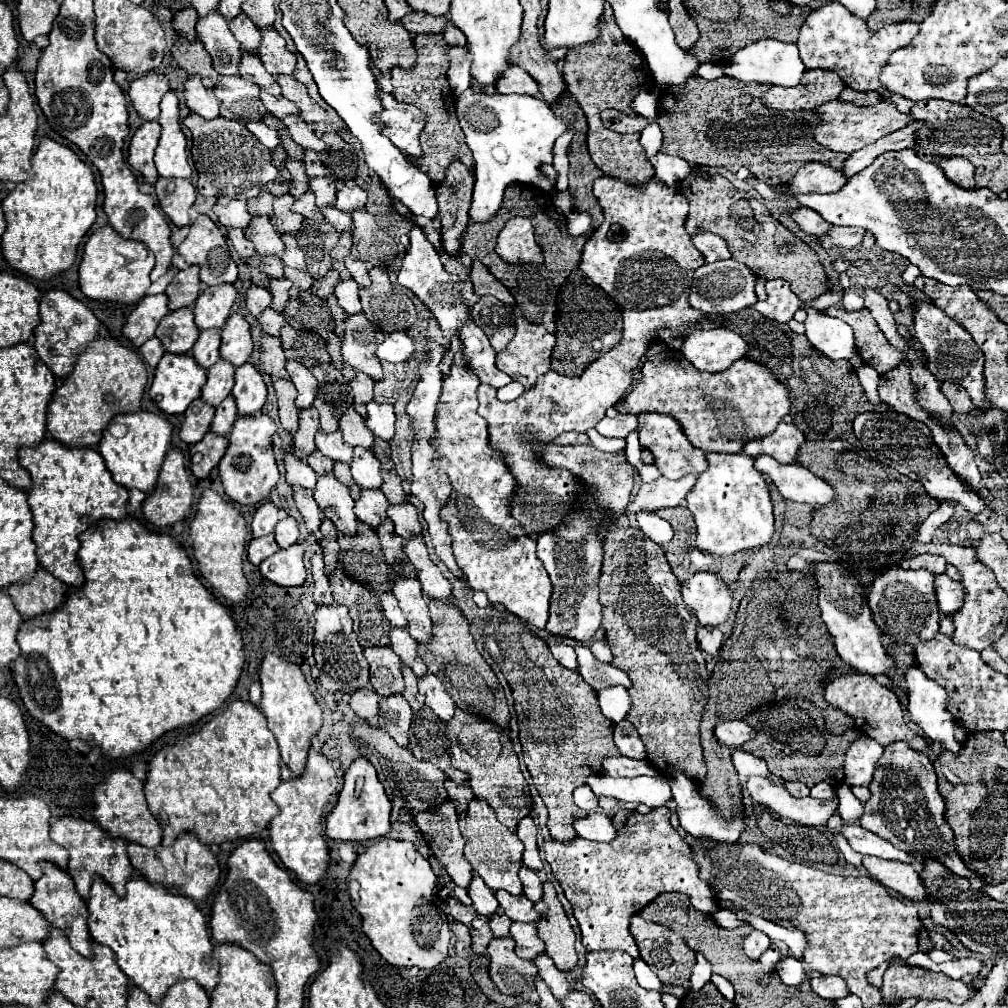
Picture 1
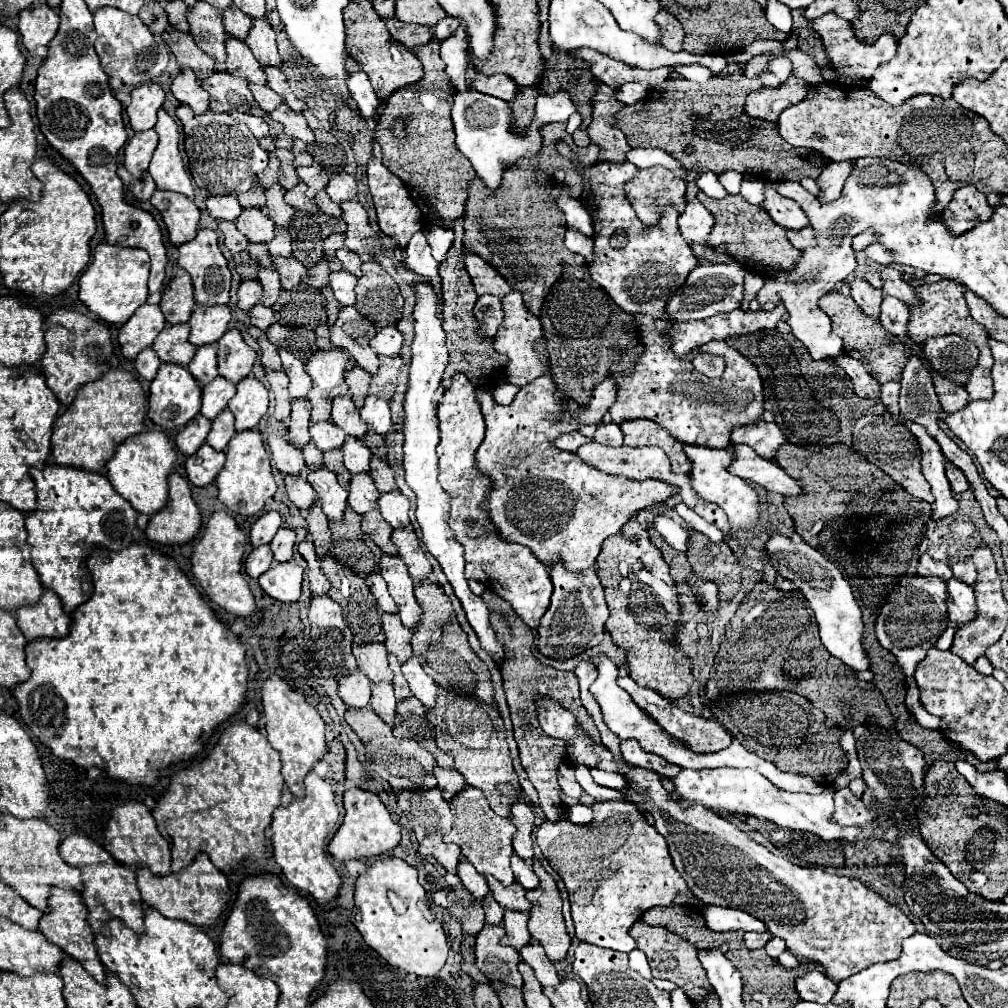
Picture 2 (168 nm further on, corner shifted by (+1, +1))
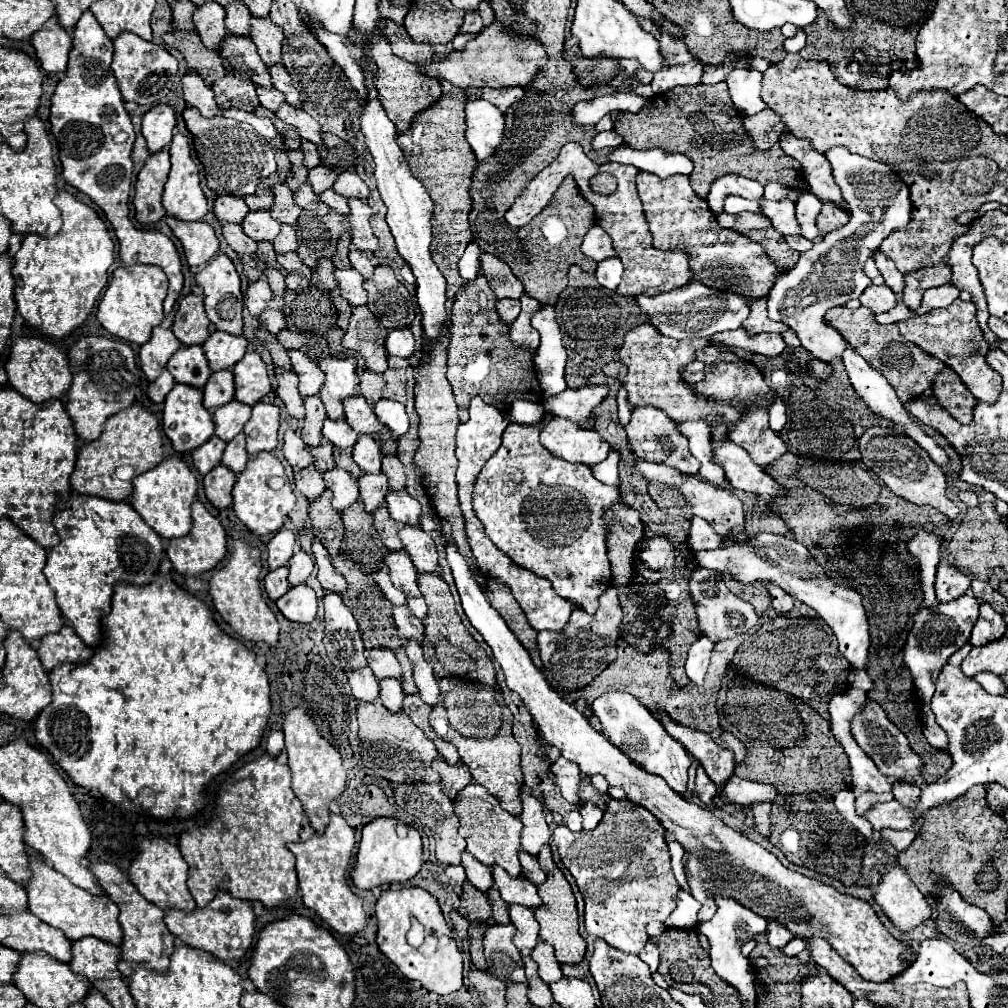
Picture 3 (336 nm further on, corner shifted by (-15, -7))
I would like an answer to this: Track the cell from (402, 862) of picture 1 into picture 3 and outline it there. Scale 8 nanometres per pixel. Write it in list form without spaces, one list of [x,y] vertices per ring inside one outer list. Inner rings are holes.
[[[412,885],[402,889],[386,889],[382,891],[380,899],[376,901],[376,919],[378,919],[378,935],[376,943],[380,951],[408,977],[420,981],[422,987],[434,991],[438,995],[450,995],[462,987],[462,955],[458,951],[458,943],[452,937],[452,929],[444,921],[440,911],[438,899],[430,895],[426,889]],[[414,915],[426,929],[418,947],[411,946],[407,940],[407,933],[412,927],[411,917]]]

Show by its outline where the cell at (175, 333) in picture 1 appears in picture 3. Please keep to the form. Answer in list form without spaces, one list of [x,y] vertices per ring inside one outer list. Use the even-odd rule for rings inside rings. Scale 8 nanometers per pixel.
[[[188,345],[180,347],[168,361],[166,369],[172,373],[176,383],[186,383],[192,387],[202,389],[210,377],[208,361],[204,357],[202,345]]]

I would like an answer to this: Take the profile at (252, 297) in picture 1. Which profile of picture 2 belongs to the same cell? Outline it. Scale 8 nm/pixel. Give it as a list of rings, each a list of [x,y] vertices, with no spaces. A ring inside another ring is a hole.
[[[246,279],[238,287],[238,307],[242,311],[250,311],[262,297],[262,285],[256,279]]]

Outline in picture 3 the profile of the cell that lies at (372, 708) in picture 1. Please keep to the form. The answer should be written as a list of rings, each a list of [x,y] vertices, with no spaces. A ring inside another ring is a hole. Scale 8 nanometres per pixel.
[[[370,667],[350,671],[348,673],[348,683],[352,687],[352,695],[356,697],[356,701],[372,703],[380,697],[380,685],[378,685],[378,679],[374,677]]]

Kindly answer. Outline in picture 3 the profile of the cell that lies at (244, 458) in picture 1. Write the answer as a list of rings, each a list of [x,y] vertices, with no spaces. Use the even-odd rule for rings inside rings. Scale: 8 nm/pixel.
[[[258,453],[256,457],[250,457],[246,469],[238,475],[232,489],[232,509],[238,519],[256,535],[276,533],[284,525],[284,519],[292,511],[294,503],[296,497],[290,489],[290,481],[278,457],[272,453]]]

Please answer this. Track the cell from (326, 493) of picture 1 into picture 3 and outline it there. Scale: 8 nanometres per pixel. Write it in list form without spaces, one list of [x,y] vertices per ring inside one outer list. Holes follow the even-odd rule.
[[[334,467],[330,471],[324,473],[324,483],[326,487],[334,493],[332,499],[332,507],[342,513],[344,509],[348,509],[352,503],[358,501],[358,483],[342,469]]]

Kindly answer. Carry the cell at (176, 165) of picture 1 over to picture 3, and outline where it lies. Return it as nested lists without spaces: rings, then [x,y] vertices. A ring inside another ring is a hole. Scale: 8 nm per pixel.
[[[174,135],[170,147],[170,161],[172,169],[168,173],[162,195],[166,215],[184,221],[200,221],[208,213],[208,201],[202,193],[198,167],[190,157],[190,145],[186,135]]]

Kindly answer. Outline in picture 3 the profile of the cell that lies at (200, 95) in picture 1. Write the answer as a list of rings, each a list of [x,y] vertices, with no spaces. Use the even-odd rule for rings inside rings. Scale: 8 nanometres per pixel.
[[[196,73],[184,75],[182,77],[182,89],[184,89],[184,99],[190,107],[196,107],[204,117],[218,115],[218,105],[216,105],[214,93],[202,81],[200,75],[196,75]]]

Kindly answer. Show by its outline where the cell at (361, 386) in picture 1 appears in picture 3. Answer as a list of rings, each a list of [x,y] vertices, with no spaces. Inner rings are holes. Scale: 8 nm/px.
[[[366,369],[362,375],[360,375],[360,393],[366,397],[368,405],[374,405],[376,401],[380,401],[380,393],[384,389],[384,377],[378,375],[378,373],[372,373],[370,369]]]

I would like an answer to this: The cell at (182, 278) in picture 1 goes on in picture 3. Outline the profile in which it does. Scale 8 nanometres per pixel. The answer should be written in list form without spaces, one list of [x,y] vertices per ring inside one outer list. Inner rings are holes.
[[[186,295],[174,315],[172,331],[182,341],[182,345],[200,345],[208,339],[210,321],[204,311],[204,297],[202,295]]]

